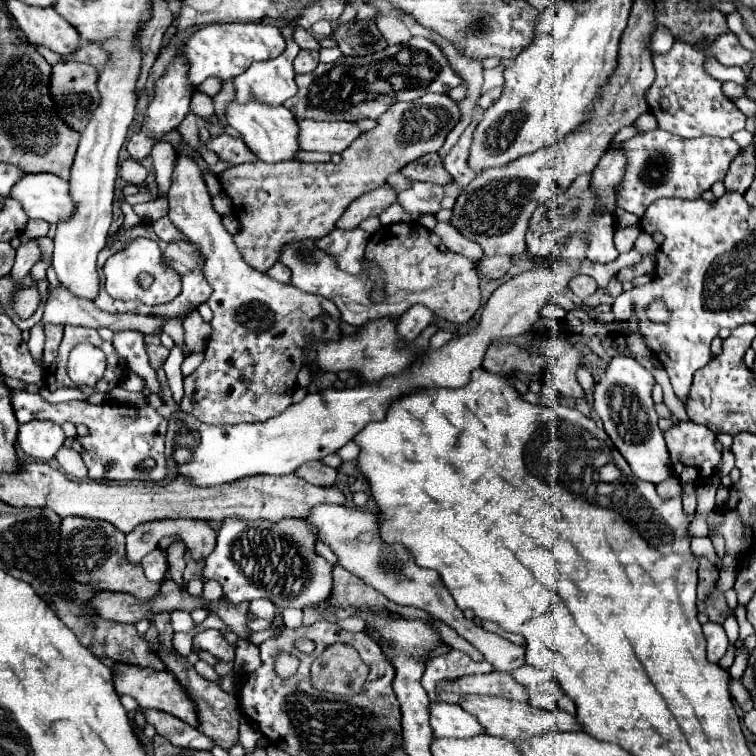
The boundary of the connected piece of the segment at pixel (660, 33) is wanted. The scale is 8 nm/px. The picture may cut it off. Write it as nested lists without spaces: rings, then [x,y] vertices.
[[[658,25],[654,31],[654,37],[652,37],[654,53],[668,53],[672,49],[672,43],[674,43],[674,35],[666,27]]]

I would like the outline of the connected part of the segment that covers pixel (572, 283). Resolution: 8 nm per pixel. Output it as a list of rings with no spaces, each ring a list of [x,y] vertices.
[[[576,275],[576,277],[572,277],[572,279],[568,281],[568,289],[570,289],[574,295],[578,295],[580,299],[586,299],[586,297],[590,297],[590,295],[598,289],[598,285],[596,285],[596,281],[594,281],[592,277],[588,277],[588,275]]]

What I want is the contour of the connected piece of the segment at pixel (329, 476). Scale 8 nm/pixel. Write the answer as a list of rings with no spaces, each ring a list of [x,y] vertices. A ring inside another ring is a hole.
[[[312,461],[312,463],[304,463],[300,469],[296,469],[294,475],[300,479],[308,479],[308,483],[312,483],[312,485],[328,487],[328,485],[334,485],[338,471],[328,467],[322,461]]]

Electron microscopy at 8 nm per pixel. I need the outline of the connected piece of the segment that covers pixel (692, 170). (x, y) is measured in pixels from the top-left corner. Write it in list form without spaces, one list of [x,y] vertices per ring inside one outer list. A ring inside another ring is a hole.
[[[662,129],[640,133],[622,143],[626,155],[626,171],[616,187],[616,207],[642,217],[650,203],[662,197],[700,199],[704,191],[710,191],[716,181],[722,181],[732,159],[738,155],[734,139],[680,139]]]

